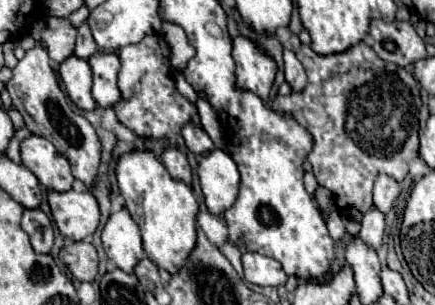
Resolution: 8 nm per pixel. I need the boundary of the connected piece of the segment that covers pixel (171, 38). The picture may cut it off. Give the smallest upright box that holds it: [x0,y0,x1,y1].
[161,22,195,72]

